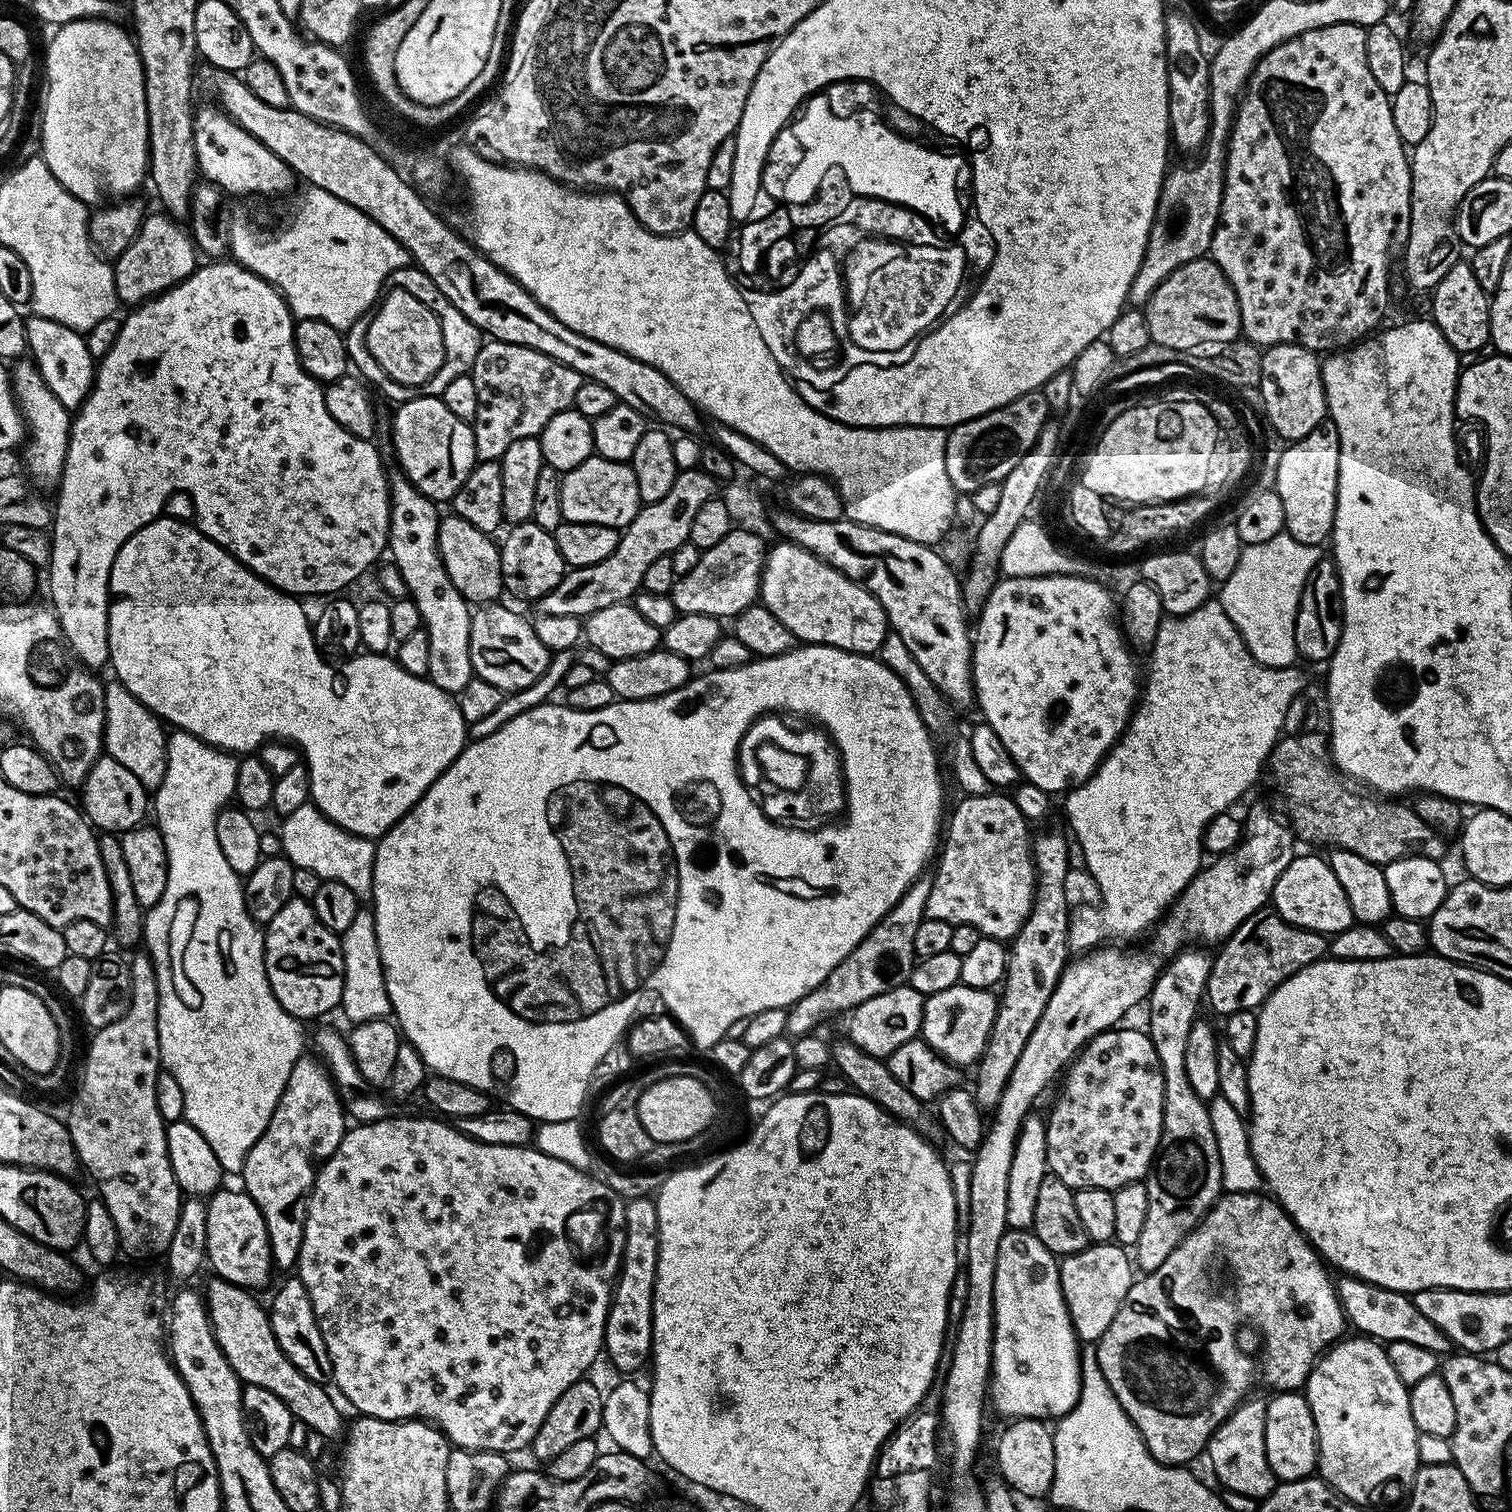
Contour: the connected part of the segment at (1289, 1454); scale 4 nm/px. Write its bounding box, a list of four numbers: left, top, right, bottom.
[1266,1391,1318,1481]

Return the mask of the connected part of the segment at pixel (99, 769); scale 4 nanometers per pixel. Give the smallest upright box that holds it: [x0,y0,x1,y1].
[79,754,150,834]

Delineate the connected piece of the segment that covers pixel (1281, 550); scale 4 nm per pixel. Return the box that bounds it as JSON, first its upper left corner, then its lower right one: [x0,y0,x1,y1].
[1219,532,1322,668]

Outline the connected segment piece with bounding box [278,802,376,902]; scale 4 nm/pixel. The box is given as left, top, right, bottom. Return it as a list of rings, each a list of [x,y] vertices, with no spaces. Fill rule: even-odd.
[[[311,802],[298,806],[279,823],[280,850],[293,868],[314,870],[321,880],[333,880],[342,882],[342,886],[350,886],[361,902],[371,901],[376,857],[376,845],[371,839],[350,834],[345,828],[330,822]]]

